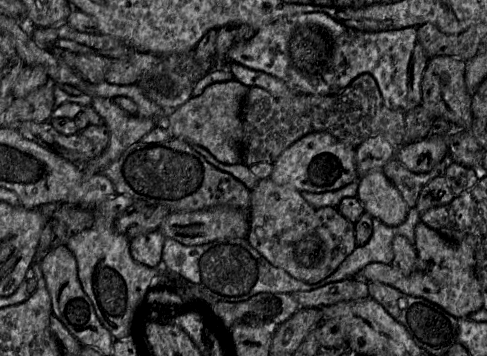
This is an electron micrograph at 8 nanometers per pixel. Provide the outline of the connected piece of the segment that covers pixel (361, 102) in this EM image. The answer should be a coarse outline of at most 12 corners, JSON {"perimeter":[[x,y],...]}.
{"perimeter":[[370,74],[328,96],[250,87],[242,162],[273,164],[313,132],[396,147],[402,110]]}

